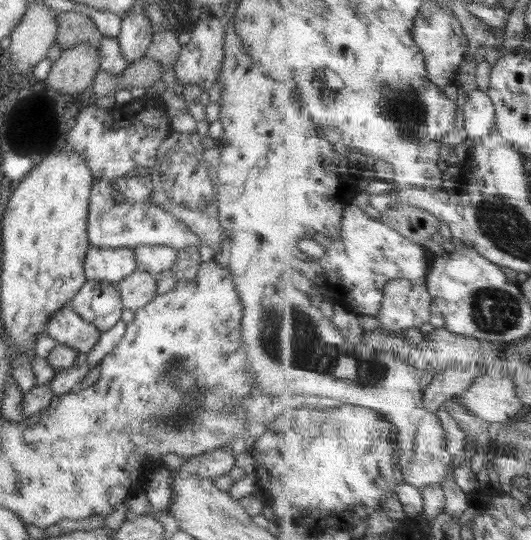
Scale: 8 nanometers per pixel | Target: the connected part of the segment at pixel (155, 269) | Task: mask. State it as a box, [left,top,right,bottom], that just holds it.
[133,245,177,275]

